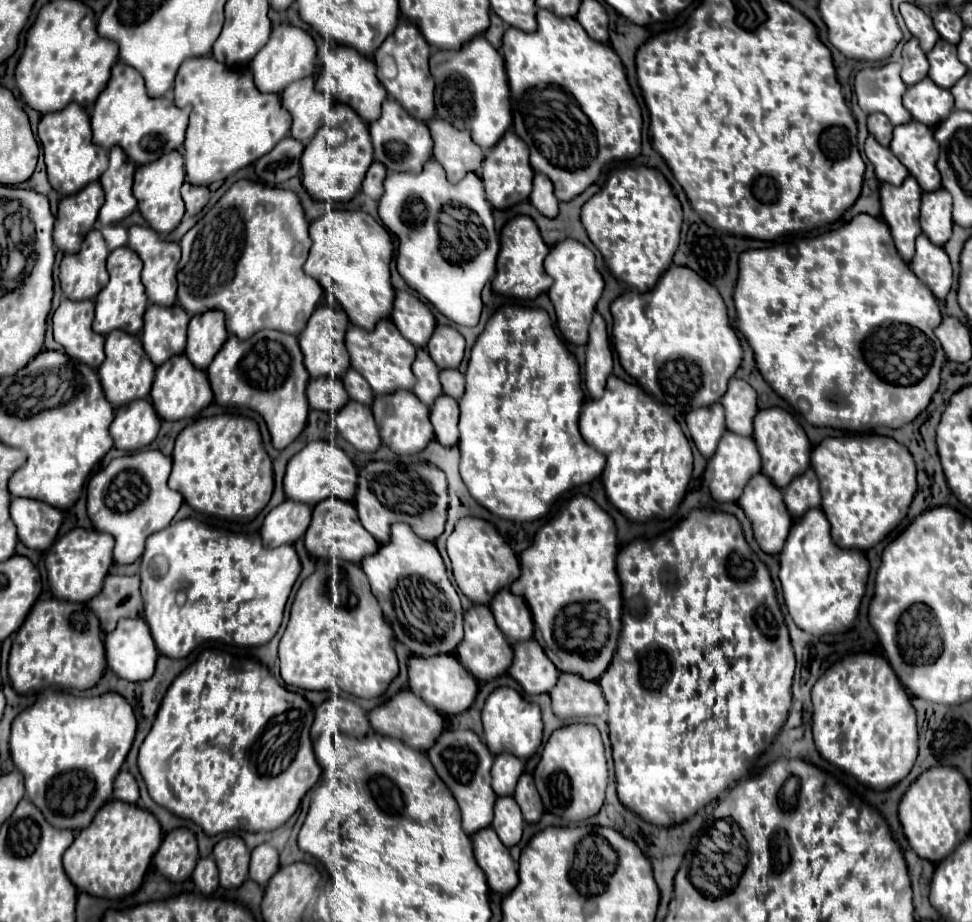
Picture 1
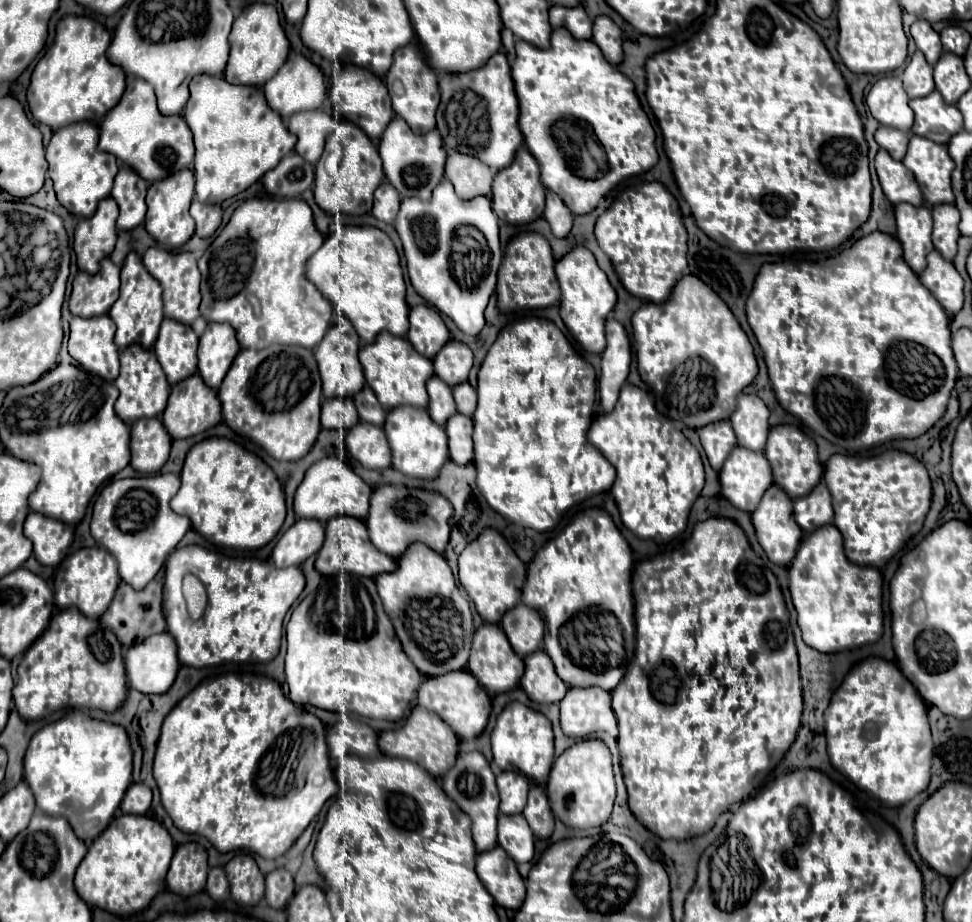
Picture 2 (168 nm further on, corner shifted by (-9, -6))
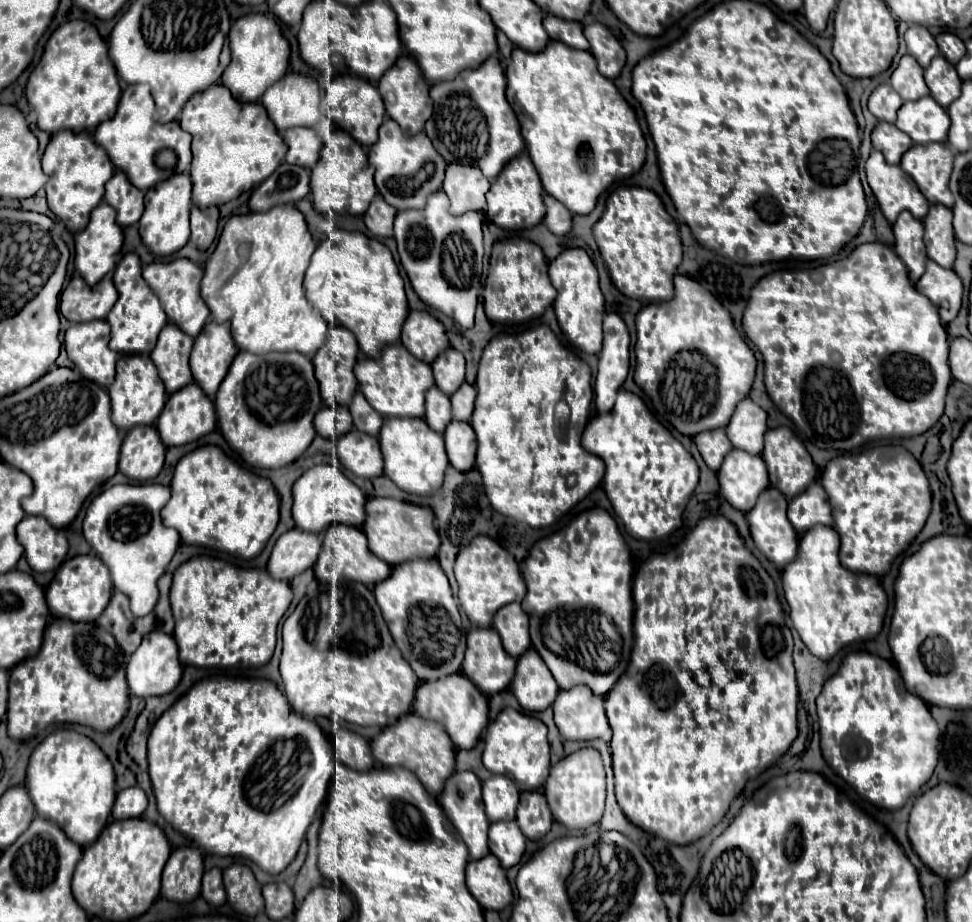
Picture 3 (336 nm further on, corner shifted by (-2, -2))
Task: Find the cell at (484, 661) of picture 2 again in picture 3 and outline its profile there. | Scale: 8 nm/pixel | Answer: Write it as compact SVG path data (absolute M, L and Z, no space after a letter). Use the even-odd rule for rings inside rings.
M474 627L466 635L466 641L464 675L488 695L508 689L516 671L516 659L504 651L498 631L494 627Z

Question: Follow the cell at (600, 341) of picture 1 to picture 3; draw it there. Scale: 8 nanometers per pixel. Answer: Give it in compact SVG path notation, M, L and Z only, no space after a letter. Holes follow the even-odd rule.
M618 313L604 315L604 347L598 357L594 381L596 409L598 413L608 413L630 369L630 335Z

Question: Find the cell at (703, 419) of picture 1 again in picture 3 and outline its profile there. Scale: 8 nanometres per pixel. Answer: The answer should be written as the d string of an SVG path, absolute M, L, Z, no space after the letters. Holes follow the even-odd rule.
M722 427L720 429L712 429L712 431L702 431L700 435L694 437L694 443L696 443L702 459L706 461L706 465L712 471L720 469L722 459L732 449L732 443L728 441L726 431Z

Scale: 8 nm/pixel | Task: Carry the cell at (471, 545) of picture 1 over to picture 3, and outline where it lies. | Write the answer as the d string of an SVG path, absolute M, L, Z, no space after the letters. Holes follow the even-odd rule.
M476 535L476 539L472 539L472 543L464 547L464 551L460 551L454 563L454 575L460 585L460 605L468 619L478 627L490 627L492 617L500 607L514 603L516 599L522 601L526 595L526 585L516 559L488 535Z

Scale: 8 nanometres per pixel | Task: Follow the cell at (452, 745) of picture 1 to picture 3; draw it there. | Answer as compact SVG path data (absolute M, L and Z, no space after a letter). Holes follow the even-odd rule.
M456 771L452 779L444 785L444 791L438 797L438 803L442 805L444 813L456 827L458 835L464 839L470 851L470 859L482 859L488 855L488 817L484 815L484 801L482 801L482 791L480 791L480 779L474 775L474 771Z

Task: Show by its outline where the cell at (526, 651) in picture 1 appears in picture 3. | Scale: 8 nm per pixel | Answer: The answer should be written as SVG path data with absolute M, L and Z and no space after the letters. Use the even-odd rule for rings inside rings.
M532 647L518 659L510 689L526 711L544 711L554 703L560 691L556 679L552 679L552 673Z

